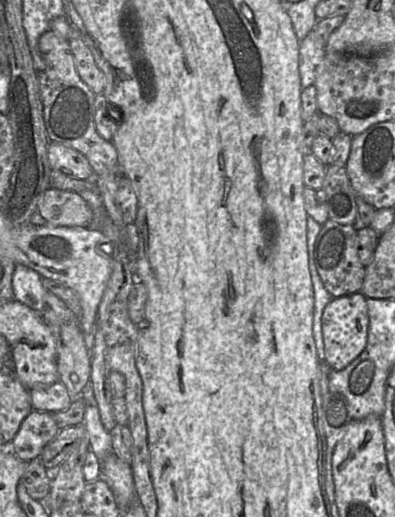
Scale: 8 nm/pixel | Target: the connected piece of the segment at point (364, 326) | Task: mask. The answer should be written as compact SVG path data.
M357 292L334 297L322 314L322 335L325 361L333 370L343 370L365 349L368 337L368 308L366 297Z

